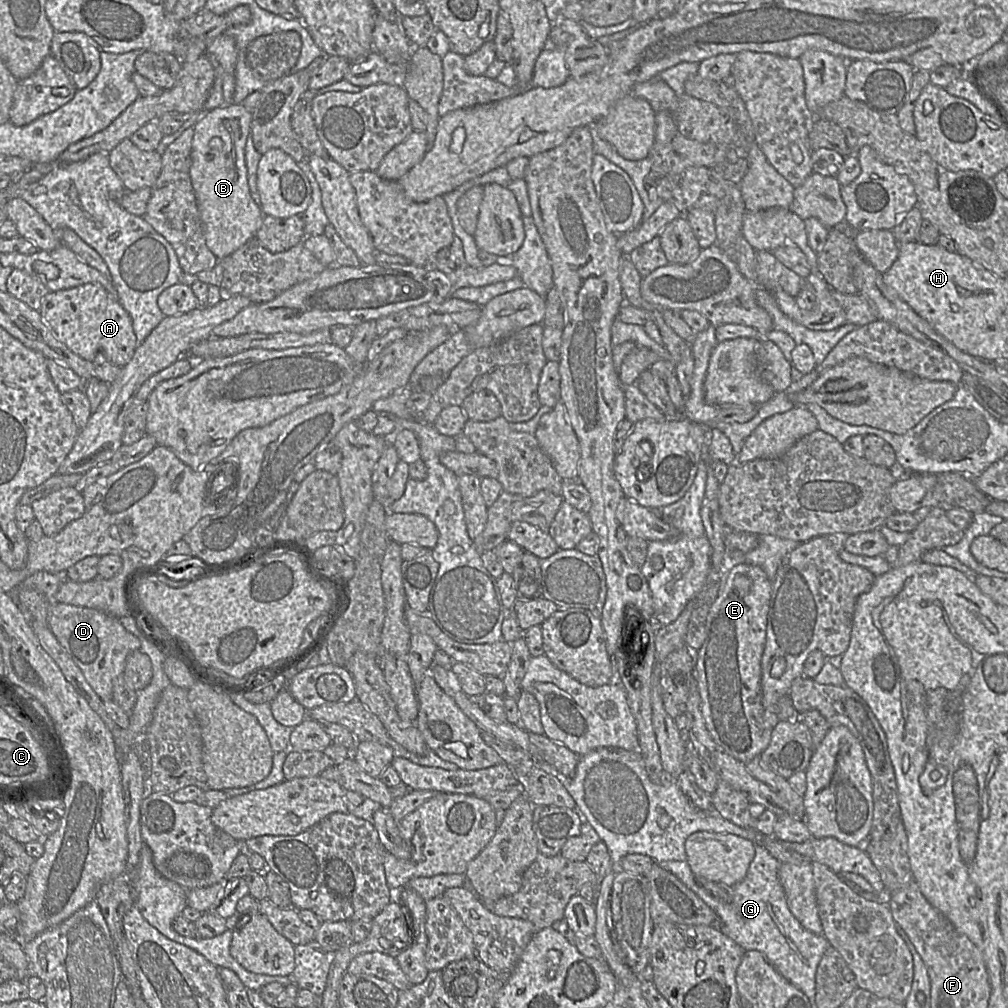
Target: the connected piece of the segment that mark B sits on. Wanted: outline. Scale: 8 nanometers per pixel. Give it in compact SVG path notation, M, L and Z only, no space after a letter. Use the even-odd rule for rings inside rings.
M241 103L227 104L204 113L193 127L189 174L206 245L218 260L255 238L265 216L252 199L247 180L245 144L251 118L252 111Z

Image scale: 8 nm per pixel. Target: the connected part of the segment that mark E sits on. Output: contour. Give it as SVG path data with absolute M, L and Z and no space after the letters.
M729 566L723 584L710 605L706 619L706 639L695 653L694 678L701 698L701 712L706 728L717 746L736 760L746 764L768 747L771 733L779 721L774 712L762 705L761 658L766 642L767 618L772 594L772 581L758 566Z

